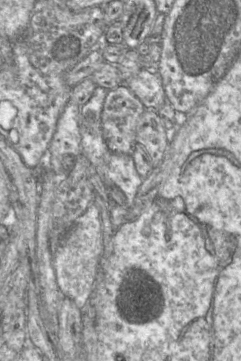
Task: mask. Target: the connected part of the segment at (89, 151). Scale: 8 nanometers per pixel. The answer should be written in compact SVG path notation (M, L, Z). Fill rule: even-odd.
M96 86L91 98L83 106L68 102L59 116L56 130L48 150L51 154L50 170L57 176L66 176L69 173L65 172L61 165L61 160L65 155L76 157L83 153L103 182L112 181L121 189L126 196L126 206L111 204L110 210L111 221L116 229L127 220L128 208L133 205L135 196L143 179L135 168L133 157L131 155L111 152L104 140L101 114L107 92L108 90L105 88Z

